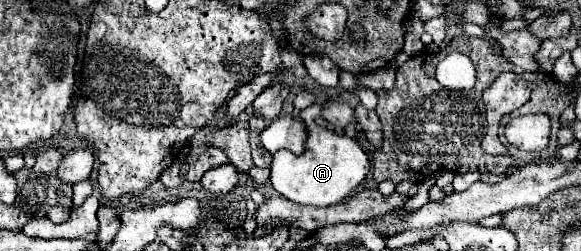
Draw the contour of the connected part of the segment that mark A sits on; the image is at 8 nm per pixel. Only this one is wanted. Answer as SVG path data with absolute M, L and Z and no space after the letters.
M311 125L307 129L307 147L301 155L289 151L277 151L271 161L271 185L273 189L299 205L329 207L341 203L369 173L371 163L367 153L355 139L337 135L325 127Z

